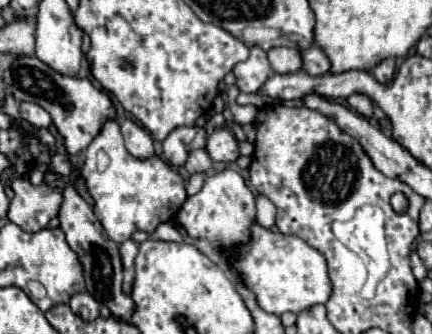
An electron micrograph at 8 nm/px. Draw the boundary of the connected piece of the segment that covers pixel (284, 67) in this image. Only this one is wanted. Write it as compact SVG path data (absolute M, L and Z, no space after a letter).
M272 47L268 61L276 73L296 73L302 69L302 55L294 47Z

